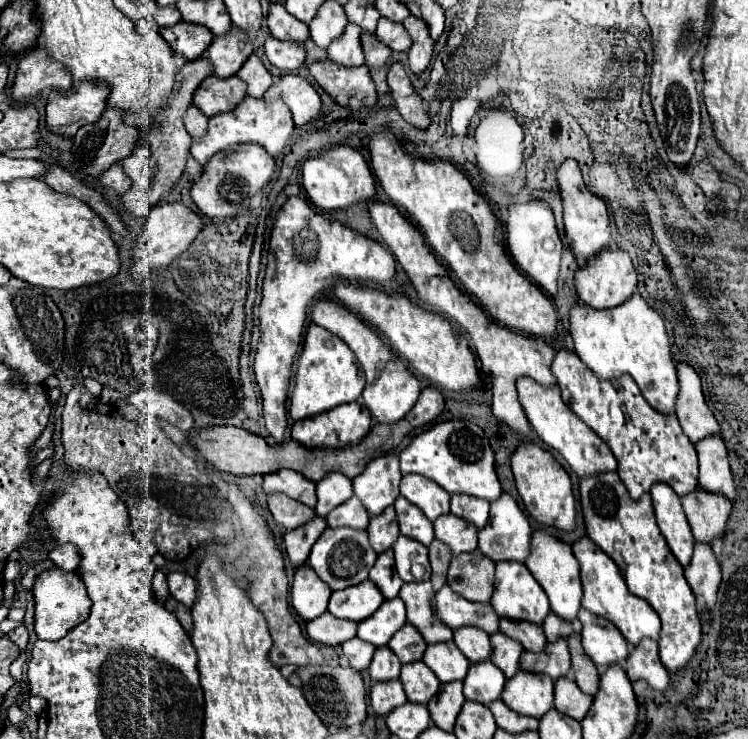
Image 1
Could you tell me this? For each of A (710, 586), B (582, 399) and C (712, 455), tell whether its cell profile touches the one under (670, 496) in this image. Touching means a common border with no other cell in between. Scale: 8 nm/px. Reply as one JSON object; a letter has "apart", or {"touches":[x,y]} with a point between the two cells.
{"A":{"touches":[691,554]},"B":{"touches":[668,484]},"C":"apart"}

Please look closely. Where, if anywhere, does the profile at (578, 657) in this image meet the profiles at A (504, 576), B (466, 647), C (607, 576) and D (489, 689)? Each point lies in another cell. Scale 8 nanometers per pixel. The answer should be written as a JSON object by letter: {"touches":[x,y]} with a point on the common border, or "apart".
{"A":"apart","B":"apart","C":"apart","D":"apart"}

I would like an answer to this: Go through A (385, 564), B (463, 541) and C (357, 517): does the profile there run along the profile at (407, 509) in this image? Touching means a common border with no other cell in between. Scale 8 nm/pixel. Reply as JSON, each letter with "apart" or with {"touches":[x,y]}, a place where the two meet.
{"A":"apart","B":{"touches":[433,530]},"C":"apart"}

